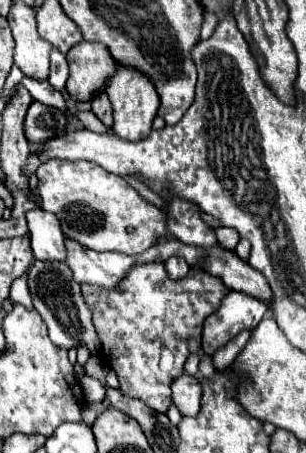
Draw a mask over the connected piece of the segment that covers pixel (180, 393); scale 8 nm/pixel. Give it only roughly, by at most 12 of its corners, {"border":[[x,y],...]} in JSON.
{"border":[[197,377],[175,379],[173,405],[183,415],[201,411],[203,389]]}

